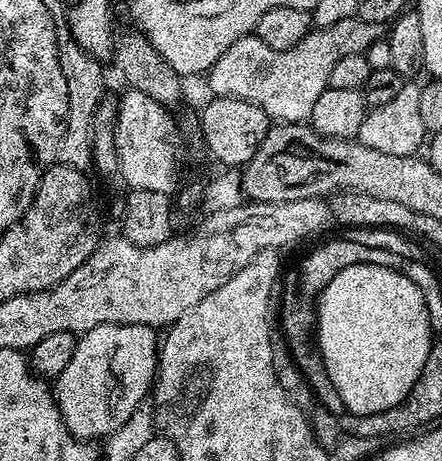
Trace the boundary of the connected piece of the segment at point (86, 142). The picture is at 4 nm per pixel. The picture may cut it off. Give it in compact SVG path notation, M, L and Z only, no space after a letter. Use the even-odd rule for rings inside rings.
M61 25L57 29L57 52L63 69L63 77L67 77L67 125L61 142L60 162L74 167L77 171L88 172L94 166L92 135L93 119L97 107L106 98L105 71L101 59L92 59L86 51L79 49L73 40L68 26Z

